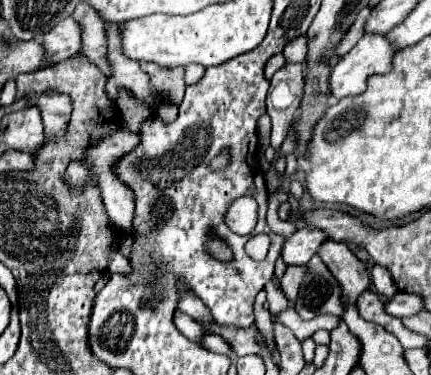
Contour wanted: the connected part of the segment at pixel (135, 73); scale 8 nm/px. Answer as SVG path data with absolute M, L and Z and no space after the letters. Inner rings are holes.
M107 24L109 26L109 62L113 64L113 80L107 80L107 92L113 98L113 90L117 84L125 84L137 98L149 98L149 76L139 68L135 60L125 60L121 52L117 52L117 24Z

